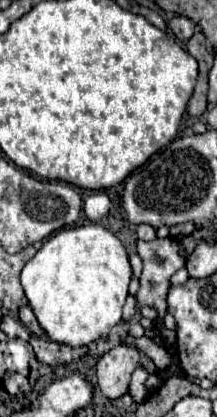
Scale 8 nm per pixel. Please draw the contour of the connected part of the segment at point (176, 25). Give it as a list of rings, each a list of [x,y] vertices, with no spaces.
[[[174,17],[170,23],[168,23],[168,27],[172,29],[172,33],[176,35],[176,39],[180,39],[180,41],[188,41],[192,35],[194,35],[194,31],[196,31],[196,25],[190,21],[190,19],[186,19],[186,17]]]

